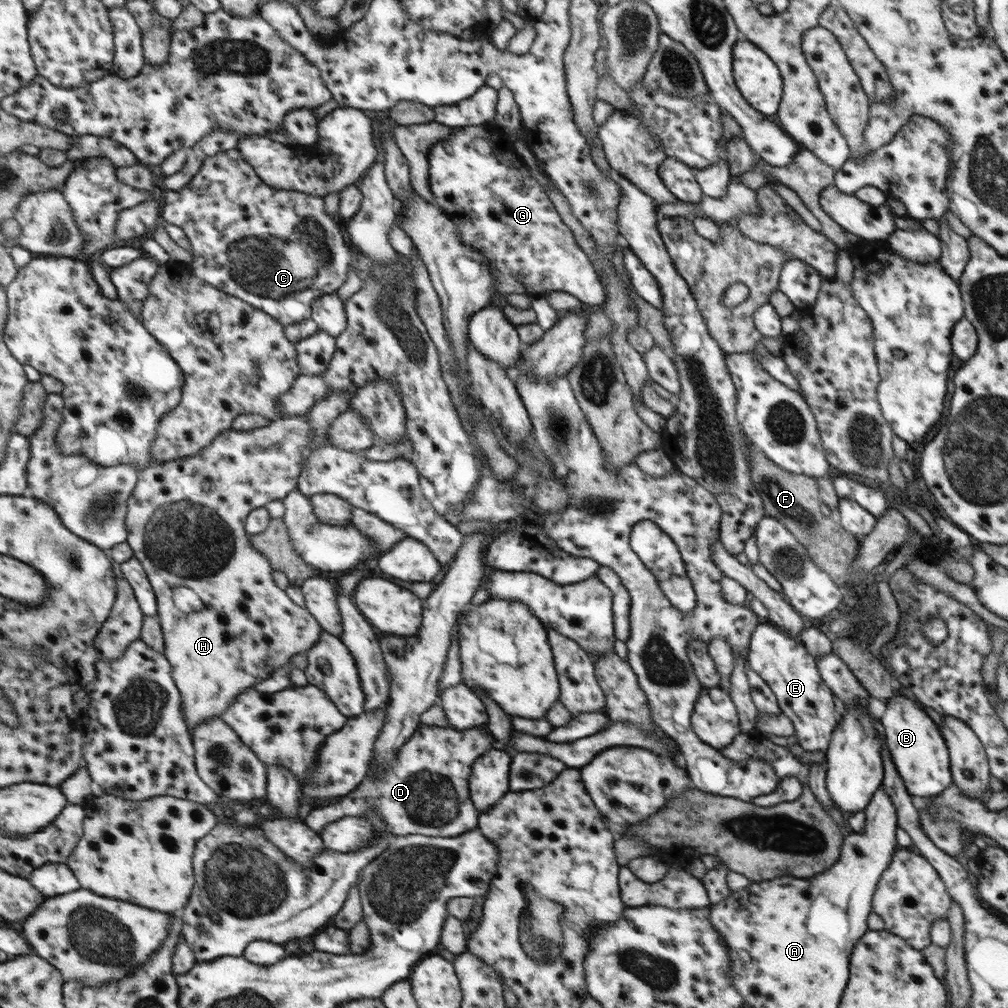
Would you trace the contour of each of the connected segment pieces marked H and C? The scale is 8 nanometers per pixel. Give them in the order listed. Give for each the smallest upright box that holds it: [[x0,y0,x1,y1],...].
[[126,415,324,737],[160,148,353,327]]

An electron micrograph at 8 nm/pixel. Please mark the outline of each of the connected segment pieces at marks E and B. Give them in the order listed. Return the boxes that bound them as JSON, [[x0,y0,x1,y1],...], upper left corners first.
[[746,621,839,756],[878,693,951,797]]

